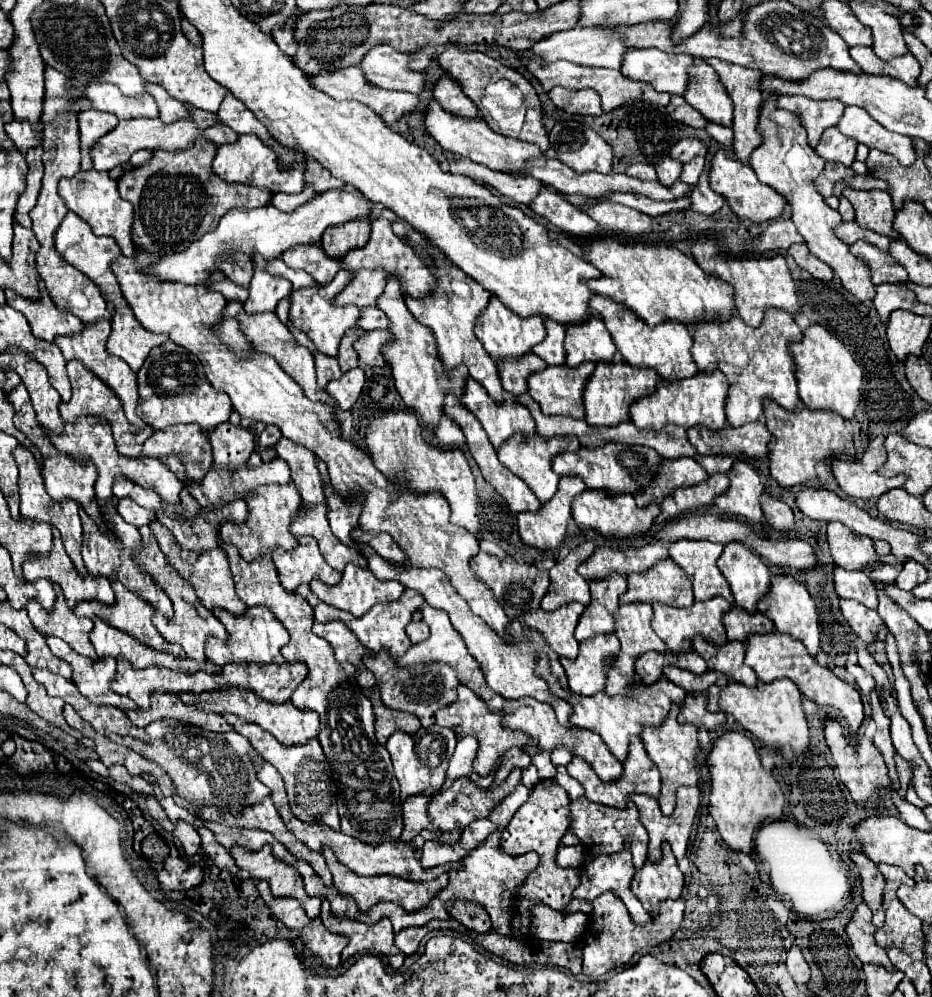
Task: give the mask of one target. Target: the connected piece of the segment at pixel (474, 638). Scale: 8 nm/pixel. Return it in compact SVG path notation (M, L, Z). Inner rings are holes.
M362 545L362 551L366 555L366 561L368 561L368 569L380 579L380 581L400 581L404 587L410 587L414 591L418 591L426 603L430 607L438 607L442 611L446 611L450 615L450 621L454 625L454 629L462 635L468 651L472 653L472 657L480 663L480 669L484 673L484 679L486 679L486 685L496 691L498 695L506 697L506 699L520 699L520 697L534 697L538 701L544 701L548 703L554 711L556 711L556 717L560 721L560 725L564 727L570 727L570 715L572 715L572 705L560 697L556 697L552 691L550 691L550 685L546 683L546 679L538 677L536 673L536 667L538 667L538 659L540 659L540 653L546 653L548 659L550 659L550 667L552 667L552 675L558 679L560 687L562 689L568 689L568 681L566 681L566 673L560 665L560 655L550 649L550 645L544 641L542 635L534 633L534 631L528 631L526 637L522 637L520 641L514 641L514 645L508 645L506 641L502 641L480 617L476 617L468 603L456 593L456 589L450 585L450 579L446 577L444 571L440 569L412 569L412 567L406 567L404 571L400 569L394 569L386 559L382 559L378 553L374 553L370 547L364 547Z

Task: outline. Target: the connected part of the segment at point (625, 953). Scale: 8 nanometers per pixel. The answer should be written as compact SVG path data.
M604 893L592 903L592 913L590 913L590 931L592 931L592 945L584 945L584 975L590 977L590 981L596 981L600 975L604 975L610 969L616 969L620 965L626 965L634 953L638 953L644 947L656 947L660 943L666 943L672 939L676 929L680 927L684 919L684 899L676 901L662 901L660 905L660 915L648 925L636 925L632 923L624 903L612 895Z

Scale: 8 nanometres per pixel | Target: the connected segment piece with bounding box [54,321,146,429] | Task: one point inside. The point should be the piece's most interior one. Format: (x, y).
(88, 347)

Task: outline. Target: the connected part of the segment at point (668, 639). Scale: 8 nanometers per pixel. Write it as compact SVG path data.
M714 597L714 599L708 599L704 603L700 601L694 601L692 607L688 609L676 609L676 607L670 607L670 605L654 605L654 617L652 617L652 629L656 631L656 635L666 643L666 647L672 651L672 653L684 653L684 651L690 651L692 649L692 639L696 635L702 635L710 645L726 645L726 629L724 629L724 623L722 623L722 617L724 613L728 613L732 609L732 603L728 603L726 599L722 597Z

